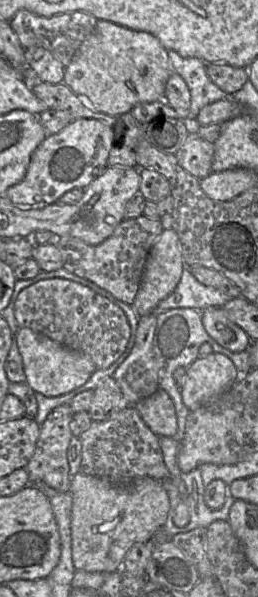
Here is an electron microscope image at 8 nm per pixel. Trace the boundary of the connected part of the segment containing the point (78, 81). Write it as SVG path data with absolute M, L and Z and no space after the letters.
M98 20L95 30L76 50L65 68L63 84L83 99L90 108L99 113L120 117L136 105L164 100L167 80L173 69L166 50L152 34L135 31L106 20Z

